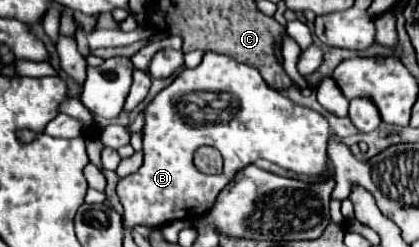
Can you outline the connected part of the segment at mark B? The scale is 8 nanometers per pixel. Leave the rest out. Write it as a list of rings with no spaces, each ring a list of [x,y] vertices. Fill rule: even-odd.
[[[205,53],[203,61],[195,69],[183,69],[177,79],[165,87],[145,109],[145,127],[143,127],[143,165],[133,175],[127,175],[117,185],[117,195],[123,205],[123,225],[125,229],[133,229],[135,225],[161,227],[169,221],[185,219],[191,221],[215,203],[219,189],[223,189],[239,169],[253,163],[255,159],[267,159],[277,163],[279,167],[293,171],[297,175],[321,177],[327,171],[327,139],[329,139],[329,123],[317,111],[297,105],[291,99],[283,97],[275,89],[271,89],[261,75],[243,63],[233,61],[227,55]],[[177,107],[191,107],[191,119],[179,113]],[[209,145],[215,147],[223,155],[223,173],[221,175],[205,175],[195,163],[193,155],[199,147]]]

